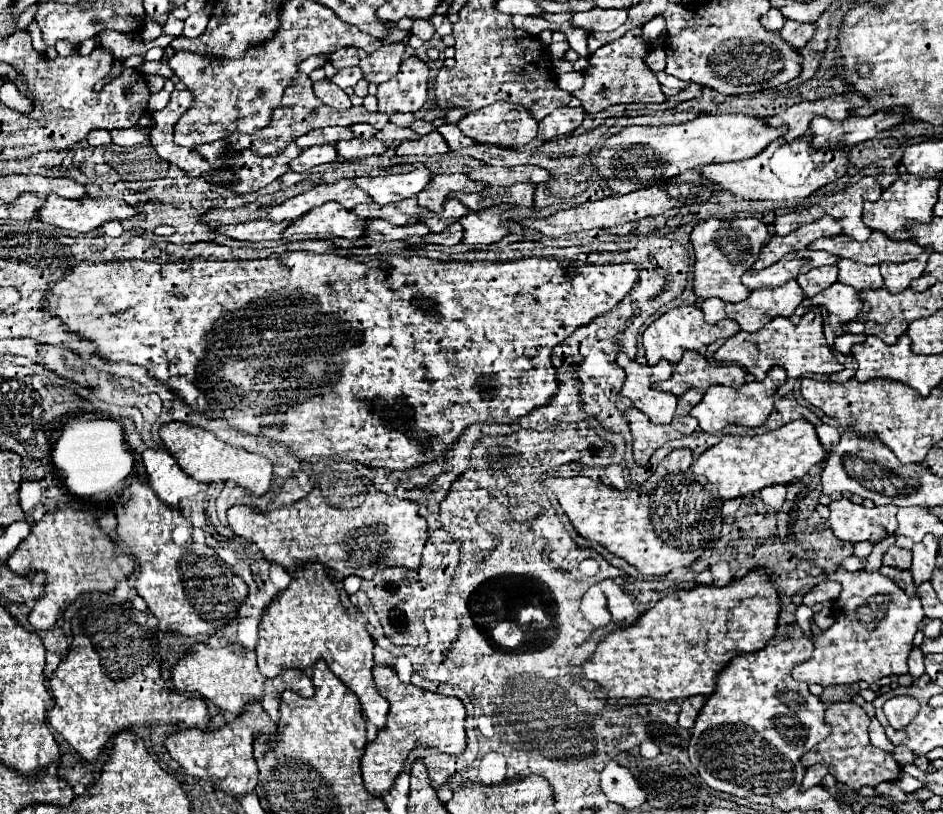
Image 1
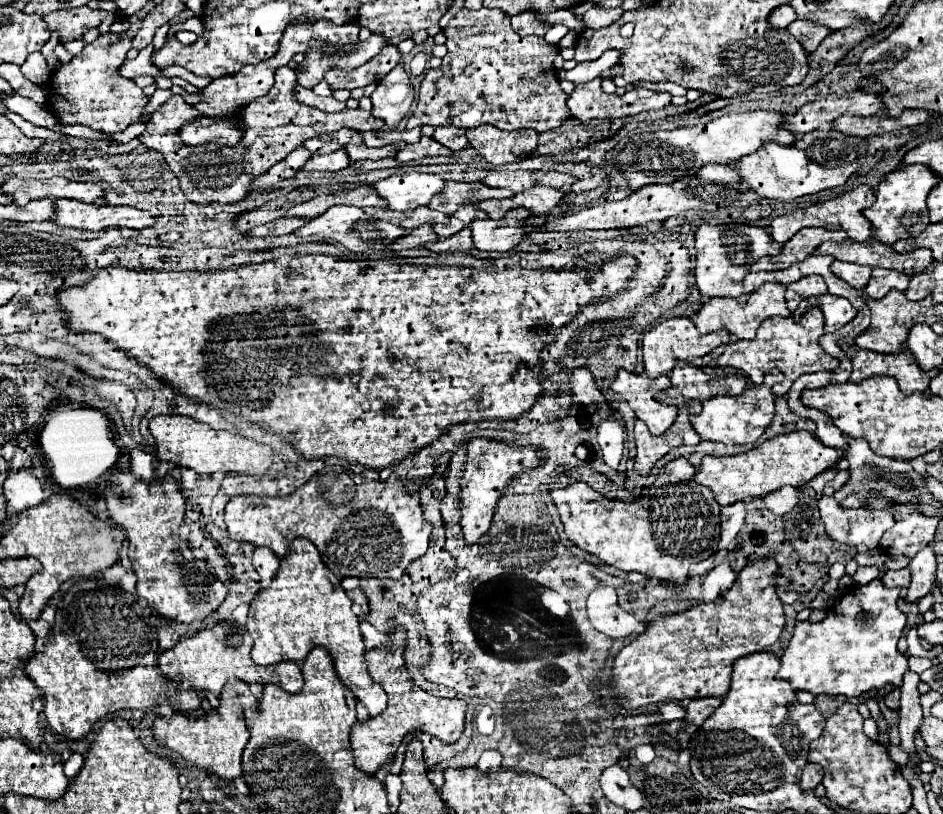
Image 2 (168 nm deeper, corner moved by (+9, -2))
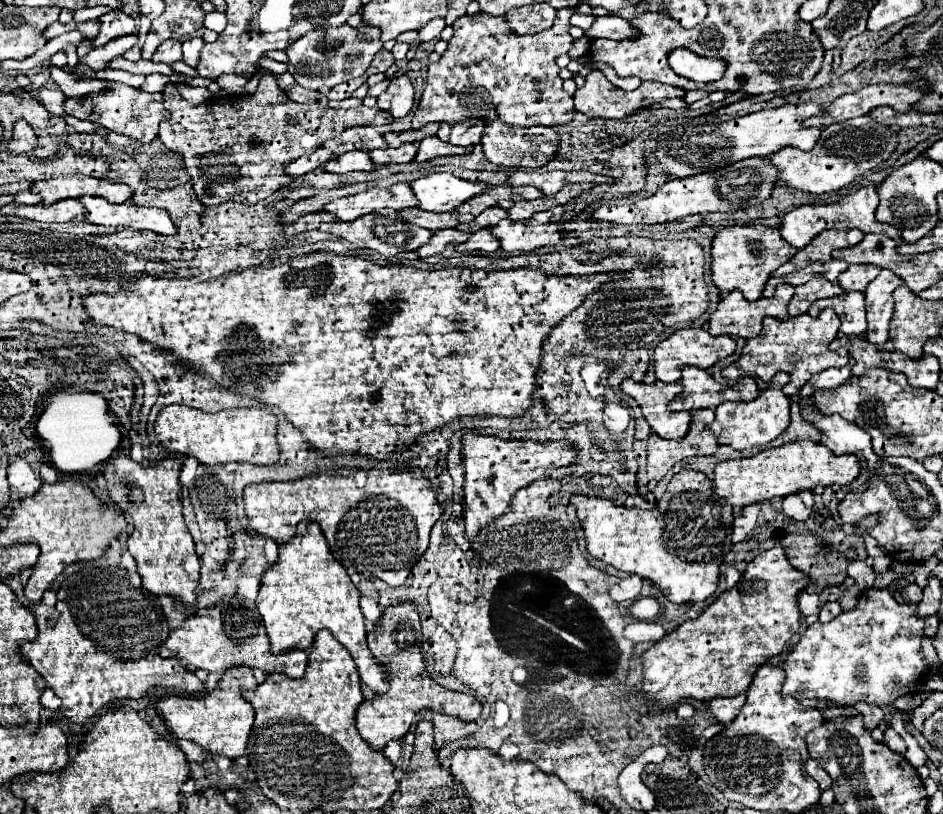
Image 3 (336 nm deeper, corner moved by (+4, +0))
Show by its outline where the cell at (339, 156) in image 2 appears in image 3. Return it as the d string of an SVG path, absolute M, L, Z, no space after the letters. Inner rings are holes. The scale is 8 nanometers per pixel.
M349 151L345 155L337 155L333 157L329 163L323 165L325 171L329 173L337 173L337 175L345 175L351 171L371 171L375 169L367 151Z

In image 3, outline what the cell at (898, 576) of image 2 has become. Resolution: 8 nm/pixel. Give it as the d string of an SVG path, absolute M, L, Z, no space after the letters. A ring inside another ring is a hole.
M909 583L903 587L903 599L907 603L919 603L921 601L921 587L915 583Z

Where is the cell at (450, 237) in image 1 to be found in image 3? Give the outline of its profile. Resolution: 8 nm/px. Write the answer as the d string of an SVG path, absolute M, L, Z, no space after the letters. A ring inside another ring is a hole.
M479 229L479 231L471 233L469 239L465 243L461 243L457 249L459 251L487 251L487 253L493 253L493 251L499 249L499 241L487 229Z

